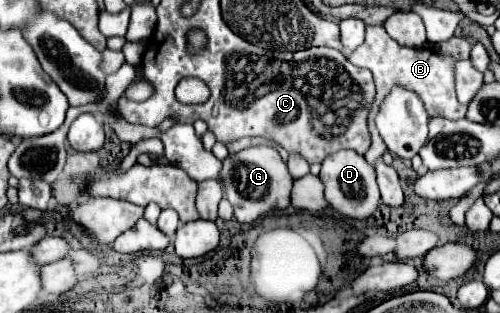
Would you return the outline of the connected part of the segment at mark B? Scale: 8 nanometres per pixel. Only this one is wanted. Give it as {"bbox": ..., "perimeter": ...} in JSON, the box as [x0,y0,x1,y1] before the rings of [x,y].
{"bbox":[349,26,465,164],"perimeter":[[[367,26],[367,36],[365,36],[365,42],[355,50],[351,52],[349,60],[355,64],[355,66],[361,66],[361,68],[369,68],[373,72],[373,78],[375,78],[375,86],[377,86],[377,96],[375,96],[375,106],[371,108],[371,114],[369,114],[369,128],[371,128],[371,148],[367,150],[365,154],[365,160],[369,164],[375,164],[385,152],[385,144],[379,136],[379,132],[375,132],[375,126],[373,126],[373,120],[379,112],[379,106],[381,102],[385,100],[385,96],[391,92],[391,88],[395,86],[403,86],[411,92],[415,92],[423,104],[425,104],[425,110],[431,118],[435,116],[441,116],[441,118],[449,118],[449,120],[459,120],[459,118],[465,118],[465,106],[457,102],[455,98],[455,84],[453,84],[453,66],[455,62],[451,62],[451,58],[441,58],[435,50],[431,48],[405,48],[405,46],[399,46],[385,30],[383,26]]]}

